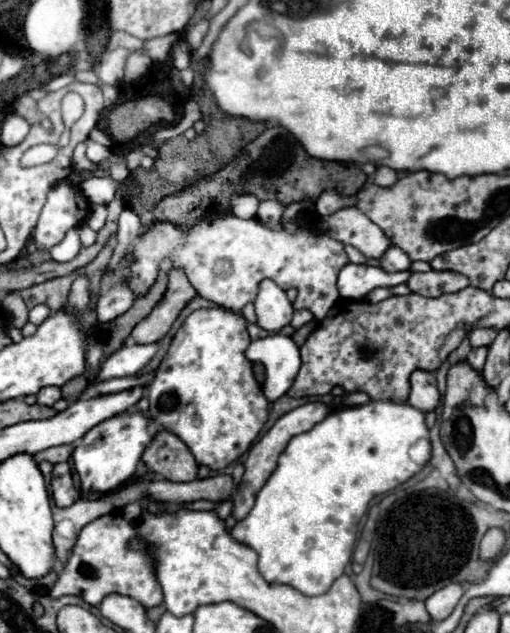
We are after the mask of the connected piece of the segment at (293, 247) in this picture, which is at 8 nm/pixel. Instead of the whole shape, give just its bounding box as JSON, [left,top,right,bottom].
[129,213,349,321]

